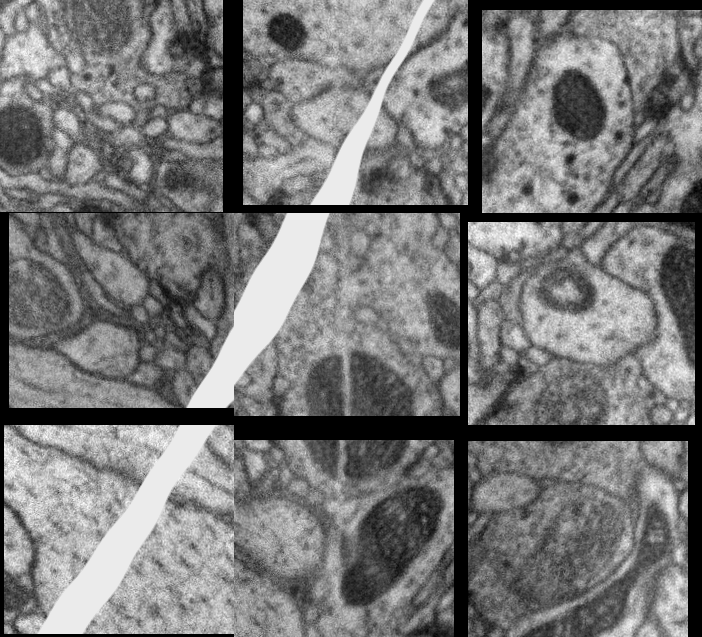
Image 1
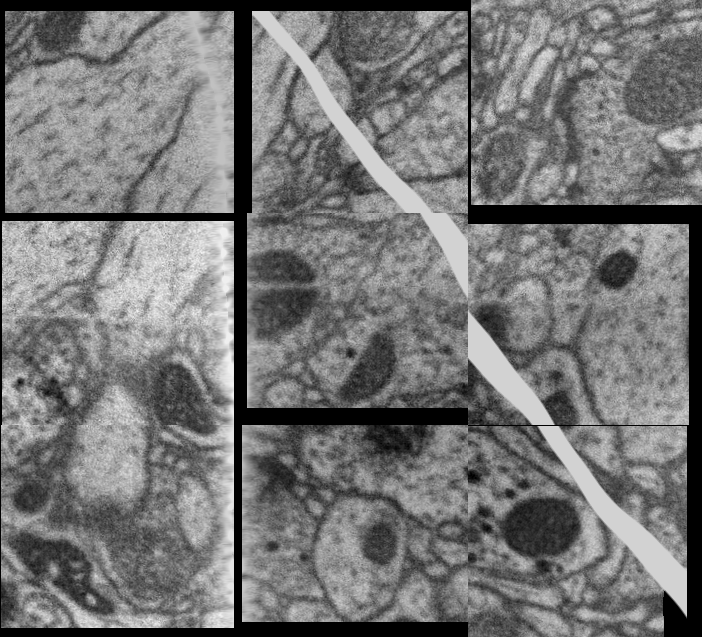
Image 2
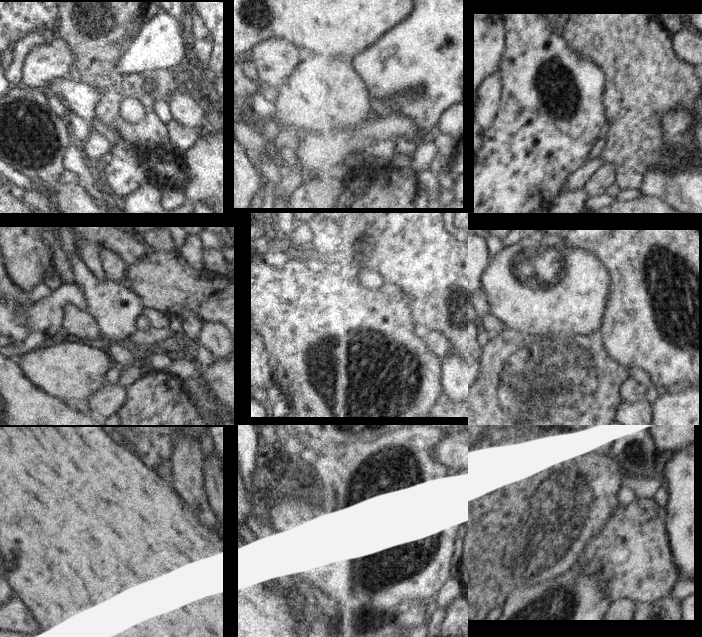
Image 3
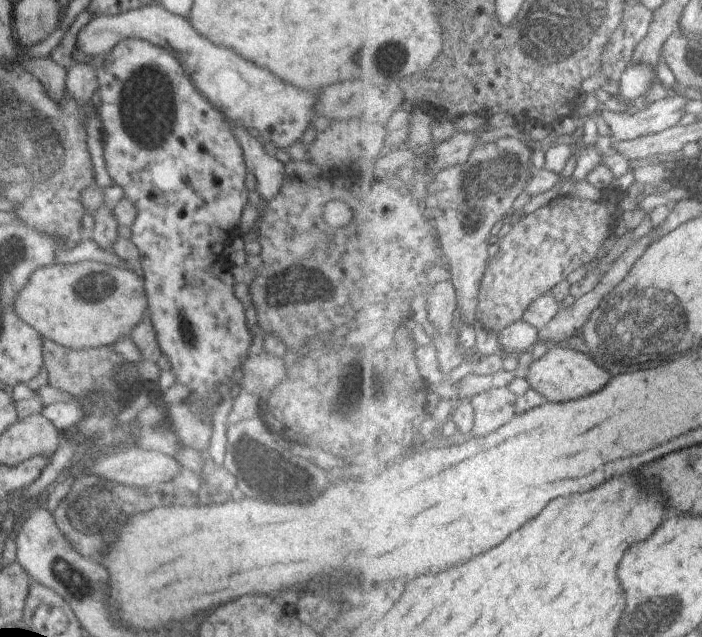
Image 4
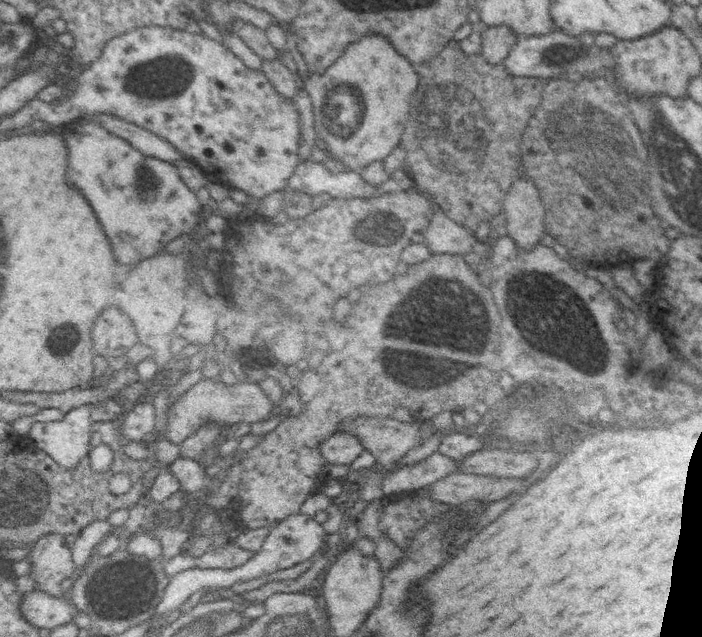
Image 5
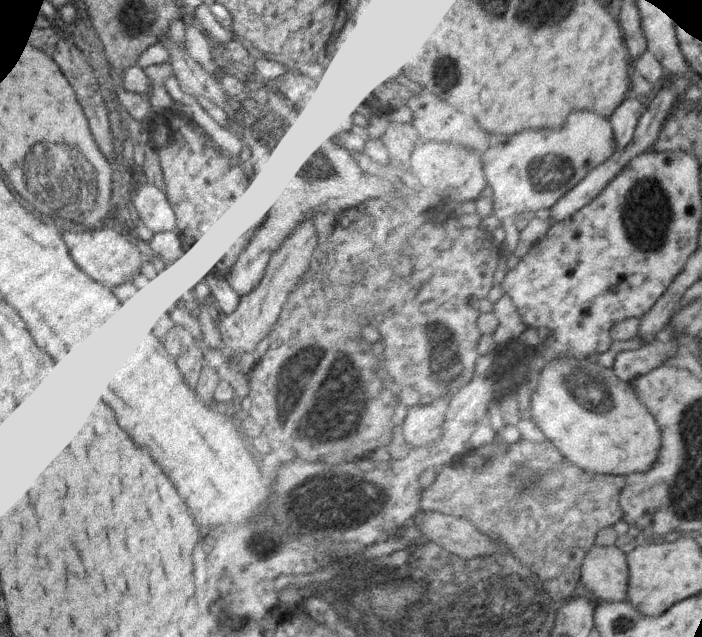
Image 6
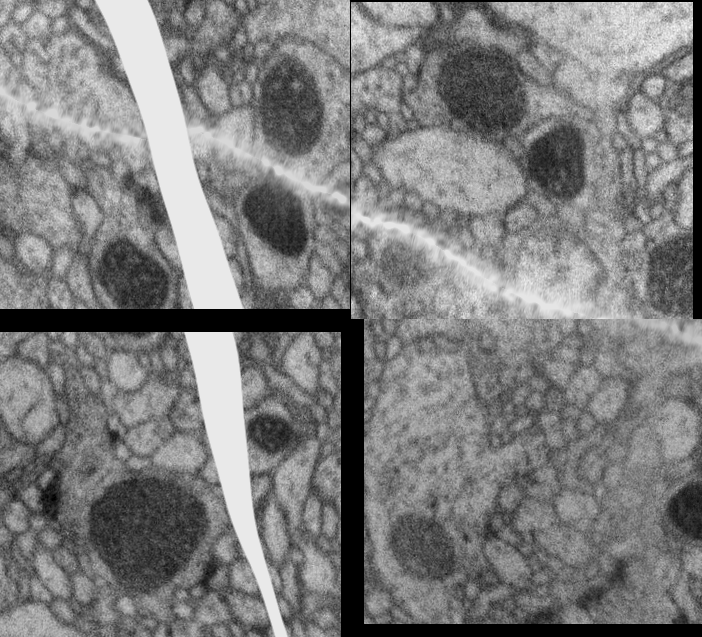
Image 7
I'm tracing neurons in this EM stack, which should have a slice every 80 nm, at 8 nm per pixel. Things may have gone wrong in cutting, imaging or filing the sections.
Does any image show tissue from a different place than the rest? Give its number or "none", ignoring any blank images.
7

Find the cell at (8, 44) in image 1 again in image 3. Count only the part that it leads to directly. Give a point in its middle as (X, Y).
(53, 59)

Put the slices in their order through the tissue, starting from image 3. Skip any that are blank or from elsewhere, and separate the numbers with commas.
3, 5, 1, 6, 2, 4

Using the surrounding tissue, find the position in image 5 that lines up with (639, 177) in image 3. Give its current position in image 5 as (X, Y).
(267, 9)

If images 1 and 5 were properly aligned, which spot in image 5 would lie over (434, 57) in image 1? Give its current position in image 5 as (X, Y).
(113, 202)

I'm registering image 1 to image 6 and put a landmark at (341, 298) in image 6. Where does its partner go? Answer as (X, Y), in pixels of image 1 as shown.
(326, 302)

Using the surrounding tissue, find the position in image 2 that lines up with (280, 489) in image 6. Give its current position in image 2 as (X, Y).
(159, 342)

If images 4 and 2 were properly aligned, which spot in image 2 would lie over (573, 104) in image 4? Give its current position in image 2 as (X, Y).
(584, 77)

